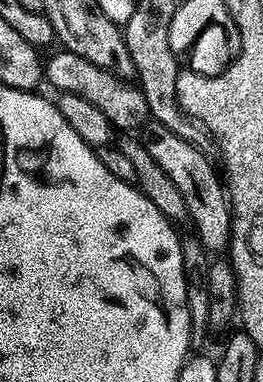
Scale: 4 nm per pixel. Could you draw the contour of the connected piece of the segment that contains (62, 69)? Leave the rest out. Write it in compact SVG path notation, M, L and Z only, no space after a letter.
M61 49L59 53L46 62L46 82L49 82L56 92L84 97L120 132L135 131L149 117L144 94L139 88L131 90L128 87L131 85L114 77L110 71L98 68L98 64L90 64L90 60L82 60L82 56L71 54L69 50Z

